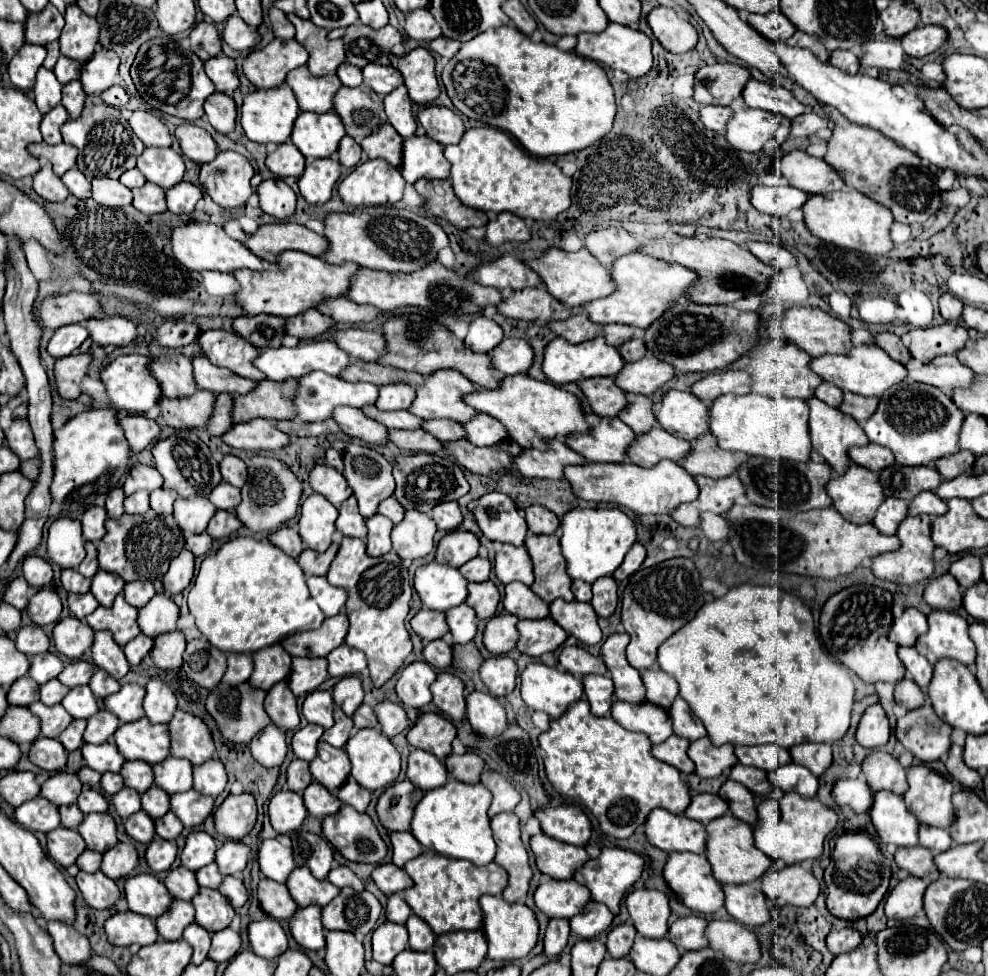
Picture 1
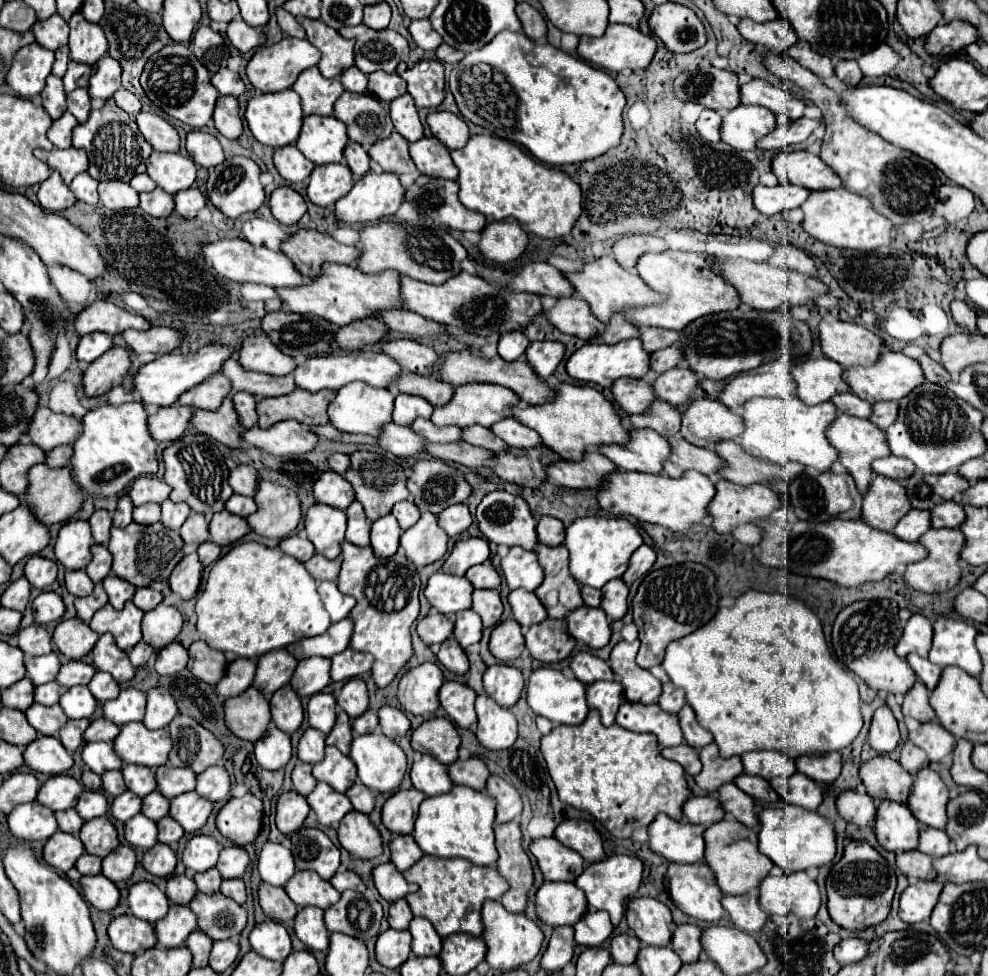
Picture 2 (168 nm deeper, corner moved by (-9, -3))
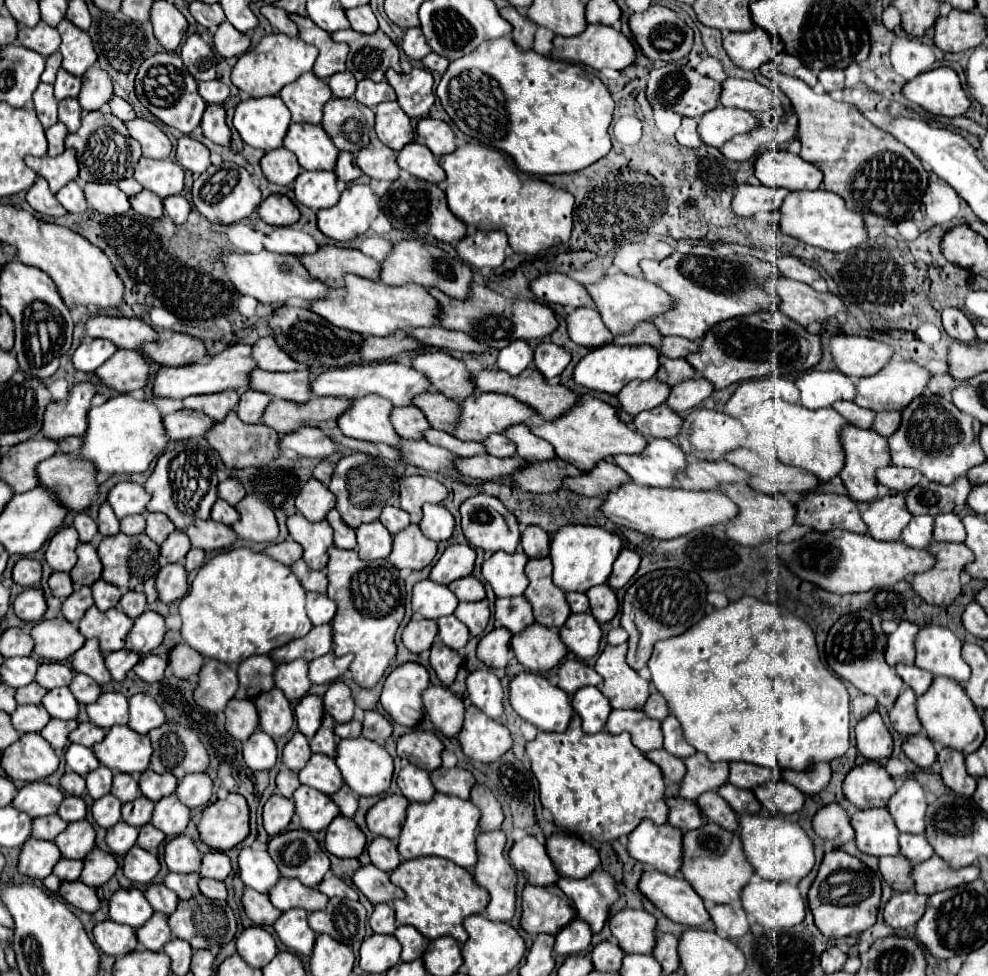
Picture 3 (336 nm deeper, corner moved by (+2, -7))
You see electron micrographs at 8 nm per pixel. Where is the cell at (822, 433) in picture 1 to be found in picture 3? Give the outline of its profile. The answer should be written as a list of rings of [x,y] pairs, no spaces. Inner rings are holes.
[[[846,425],[842,429],[842,447],[846,453],[846,463],[844,469],[840,471],[840,477],[848,489],[848,495],[854,501],[872,501],[876,499],[878,491],[876,491],[876,479],[874,479],[874,471],[880,467],[890,465],[890,451],[888,451],[888,443],[886,437],[878,435],[872,429],[858,429],[854,425]]]

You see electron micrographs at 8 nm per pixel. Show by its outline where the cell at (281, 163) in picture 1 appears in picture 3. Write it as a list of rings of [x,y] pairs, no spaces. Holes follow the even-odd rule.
[[[286,147],[268,151],[262,157],[260,167],[262,167],[264,177],[276,185],[290,185],[296,179],[296,175],[300,173],[298,161],[294,159],[294,155]]]

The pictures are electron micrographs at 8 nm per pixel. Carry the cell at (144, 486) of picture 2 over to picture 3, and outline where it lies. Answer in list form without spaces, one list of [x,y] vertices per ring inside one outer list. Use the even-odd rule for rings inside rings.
[[[118,483],[108,493],[108,503],[112,505],[118,519],[134,513],[144,513],[152,495],[138,483]]]

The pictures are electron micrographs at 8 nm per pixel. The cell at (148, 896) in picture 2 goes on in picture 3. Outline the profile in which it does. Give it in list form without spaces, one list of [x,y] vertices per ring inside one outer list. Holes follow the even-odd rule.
[[[136,887],[120,889],[110,899],[110,919],[130,925],[132,929],[142,927],[152,913],[154,909],[150,907],[146,895]]]

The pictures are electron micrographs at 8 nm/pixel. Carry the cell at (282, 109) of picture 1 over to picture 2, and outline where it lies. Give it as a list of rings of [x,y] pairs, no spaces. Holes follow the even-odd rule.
[[[293,89],[265,93],[249,99],[245,111],[253,137],[269,147],[285,147],[297,141],[301,129],[301,103]]]

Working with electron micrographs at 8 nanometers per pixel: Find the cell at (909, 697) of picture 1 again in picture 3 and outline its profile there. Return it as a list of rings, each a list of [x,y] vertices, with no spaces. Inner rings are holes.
[[[906,687],[900,697],[894,703],[894,709],[890,711],[890,723],[892,727],[902,735],[916,735],[920,733],[922,725],[916,713],[916,695]]]

